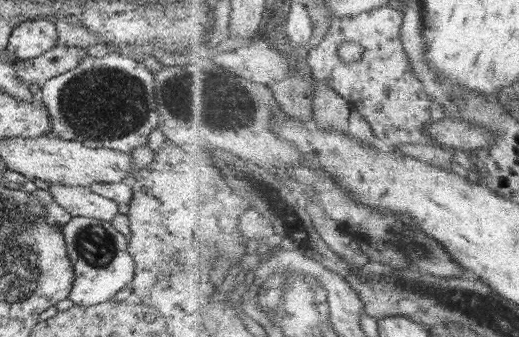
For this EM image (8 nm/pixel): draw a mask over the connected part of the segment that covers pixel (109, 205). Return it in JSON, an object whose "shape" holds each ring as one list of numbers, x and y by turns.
{"shape":[[56,184,51,190,53,200,71,217,94,218,111,223,116,215,117,203,94,193,89,187]]}

